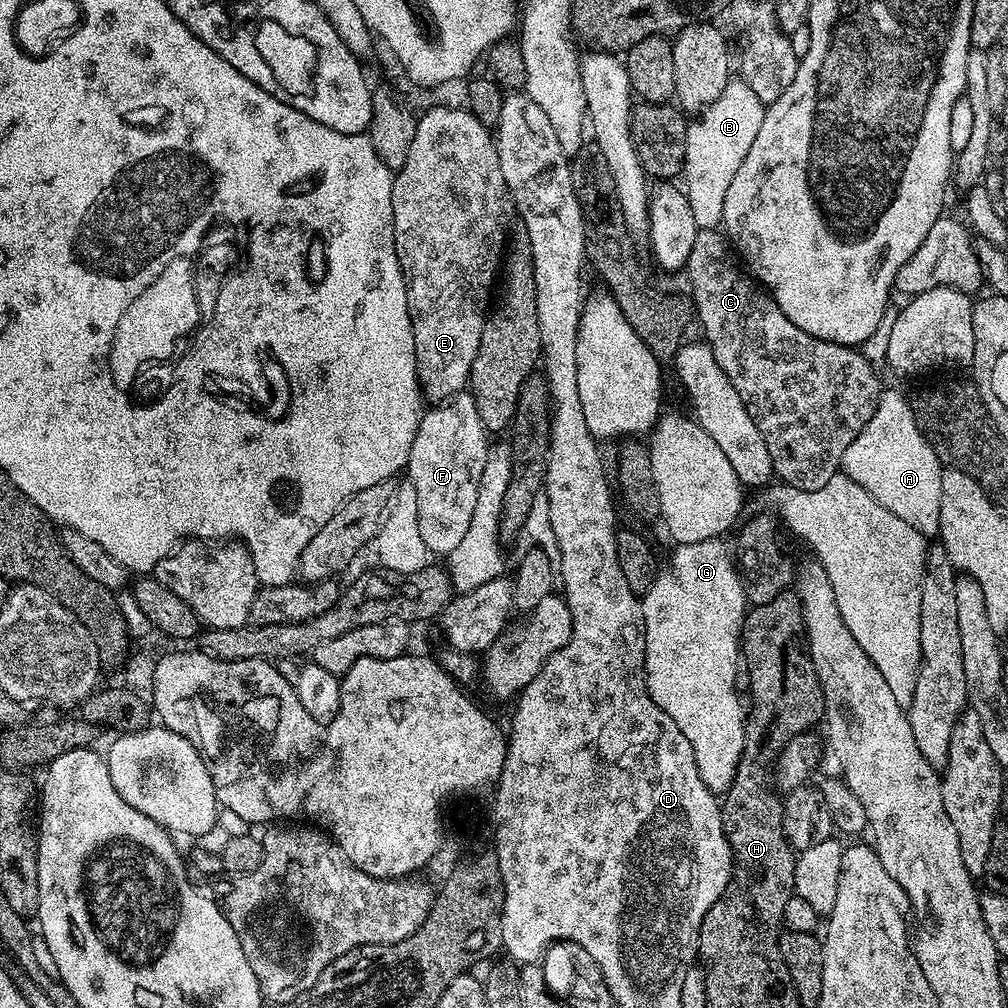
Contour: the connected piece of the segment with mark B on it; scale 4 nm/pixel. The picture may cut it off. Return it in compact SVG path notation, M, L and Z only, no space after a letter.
M732 78L716 101L695 117L694 138L686 142L682 187L690 198L690 210L694 210L697 229L716 228L723 221L726 190L730 190L730 181L734 174L738 174L742 158L746 158L754 137L762 127L765 107L743 78Z

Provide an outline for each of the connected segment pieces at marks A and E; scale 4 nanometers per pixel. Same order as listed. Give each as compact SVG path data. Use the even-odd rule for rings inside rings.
M885 387L866 426L846 446L840 463L842 472L870 493L891 514L898 514L906 526L914 526L925 538L940 531L942 514L942 474L938 454L916 424L913 405L896 388Z
M432 106L416 121L414 142L410 142L410 152L406 162L395 173L392 182L392 212L394 213L394 242L400 268L404 272L404 281L408 284L408 311L414 330L414 350L416 351L416 376L420 379L420 391L425 401L443 402L449 396L465 391L469 387L468 376L474 366L474 354L478 354L478 342L482 338L486 313L490 308L488 295L492 292L492 283L497 283L498 273L502 268L502 253L506 248L506 237L509 235L508 219L513 219L512 195L508 192L506 178L502 178L502 166L498 166L498 154L493 133L485 124L478 122L467 107Z

